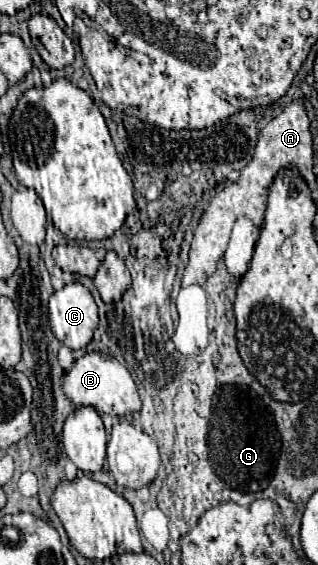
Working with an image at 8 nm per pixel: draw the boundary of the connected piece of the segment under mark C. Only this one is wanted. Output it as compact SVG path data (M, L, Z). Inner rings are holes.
M65 284L49 298L49 324L57 340L71 350L85 348L97 326L97 304L91 292L79 284Z

